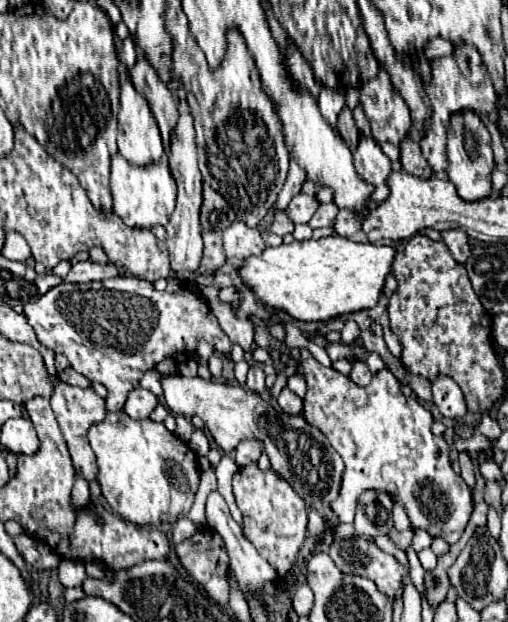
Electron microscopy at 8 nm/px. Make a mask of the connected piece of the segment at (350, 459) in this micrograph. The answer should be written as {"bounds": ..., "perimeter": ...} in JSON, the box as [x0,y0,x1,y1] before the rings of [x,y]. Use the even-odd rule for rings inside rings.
{"bounds":[300,348,472,544],"perimeter":[[[302,348],[300,354],[306,372],[304,378],[308,384],[302,414],[312,426],[318,426],[330,438],[330,444],[334,446],[334,450],[338,450],[346,464],[342,490],[338,502],[334,502],[334,512],[338,514],[338,520],[352,522],[360,494],[366,490],[378,490],[388,494],[406,510],[412,528],[422,528],[432,536],[444,538],[448,544],[456,544],[472,514],[472,494],[462,476],[458,476],[450,466],[446,438],[432,434],[432,412],[416,398],[406,398],[400,390],[400,380],[388,368],[374,374],[368,386],[356,386],[348,376],[314,360],[314,356],[306,348]]]}

